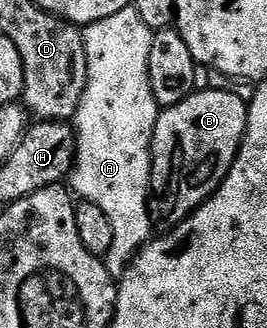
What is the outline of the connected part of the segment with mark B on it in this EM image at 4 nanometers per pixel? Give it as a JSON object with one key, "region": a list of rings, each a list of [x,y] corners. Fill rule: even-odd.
{"region":[[[205,89],[202,93],[197,93],[197,91],[190,92],[189,96],[185,97],[177,105],[170,105],[168,107],[162,108],[158,112],[155,120],[151,125],[151,136],[147,141],[147,148],[149,151],[149,179],[147,182],[147,213],[151,218],[152,224],[165,225],[161,227],[172,227],[177,224],[179,221],[185,220],[206,197],[209,196],[211,189],[209,185],[209,180],[213,177],[213,172],[217,168],[220,170],[222,168],[221,161],[224,163],[232,162],[236,152],[237,146],[241,143],[241,137],[245,133],[245,115],[247,112],[247,105],[244,100],[240,101],[233,93],[228,93],[225,89]]]}

